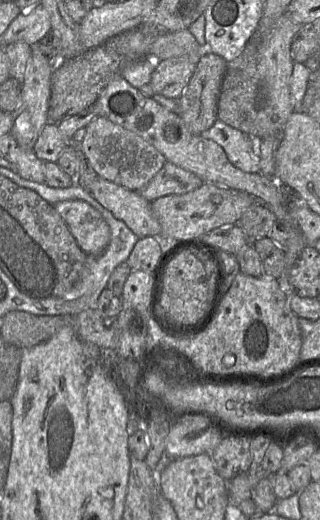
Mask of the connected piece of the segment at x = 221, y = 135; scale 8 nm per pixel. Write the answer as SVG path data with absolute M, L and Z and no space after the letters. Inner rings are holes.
M217 119L201 136L219 145L234 167L246 173L260 173L258 138L236 130L220 119Z

